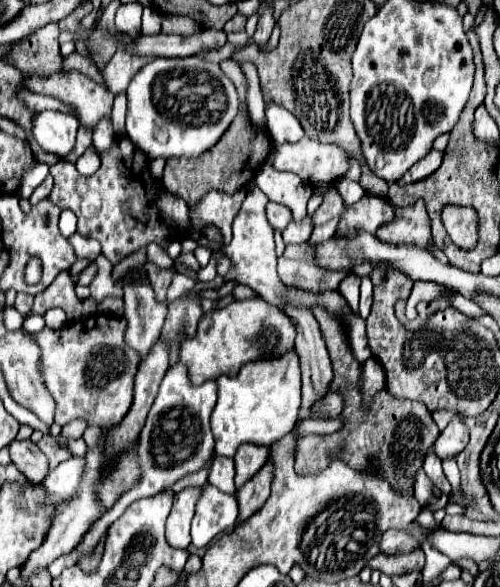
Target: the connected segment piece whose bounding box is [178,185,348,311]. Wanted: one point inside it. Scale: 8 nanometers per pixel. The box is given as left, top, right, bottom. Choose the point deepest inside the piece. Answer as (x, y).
(250, 252)

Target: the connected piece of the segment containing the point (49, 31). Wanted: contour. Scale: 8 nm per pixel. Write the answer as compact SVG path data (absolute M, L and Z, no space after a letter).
M48 23L46 27L38 29L30 41L14 47L6 59L26 75L48 77L54 73L62 73L64 67L58 33L58 23Z

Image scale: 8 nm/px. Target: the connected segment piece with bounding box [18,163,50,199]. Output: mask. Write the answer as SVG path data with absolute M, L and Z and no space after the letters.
M36 163L32 169L24 171L24 175L22 175L22 183L20 183L20 189L18 189L18 195L24 197L24 199L30 199L32 191L46 179L48 169L50 169L50 167L44 165L44 163Z

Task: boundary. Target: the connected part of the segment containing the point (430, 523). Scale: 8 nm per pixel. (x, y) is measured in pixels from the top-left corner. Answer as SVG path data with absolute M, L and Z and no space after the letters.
M422 509L416 521L426 531L432 531L440 527L440 524L434 519L432 511L428 511L428 509Z

